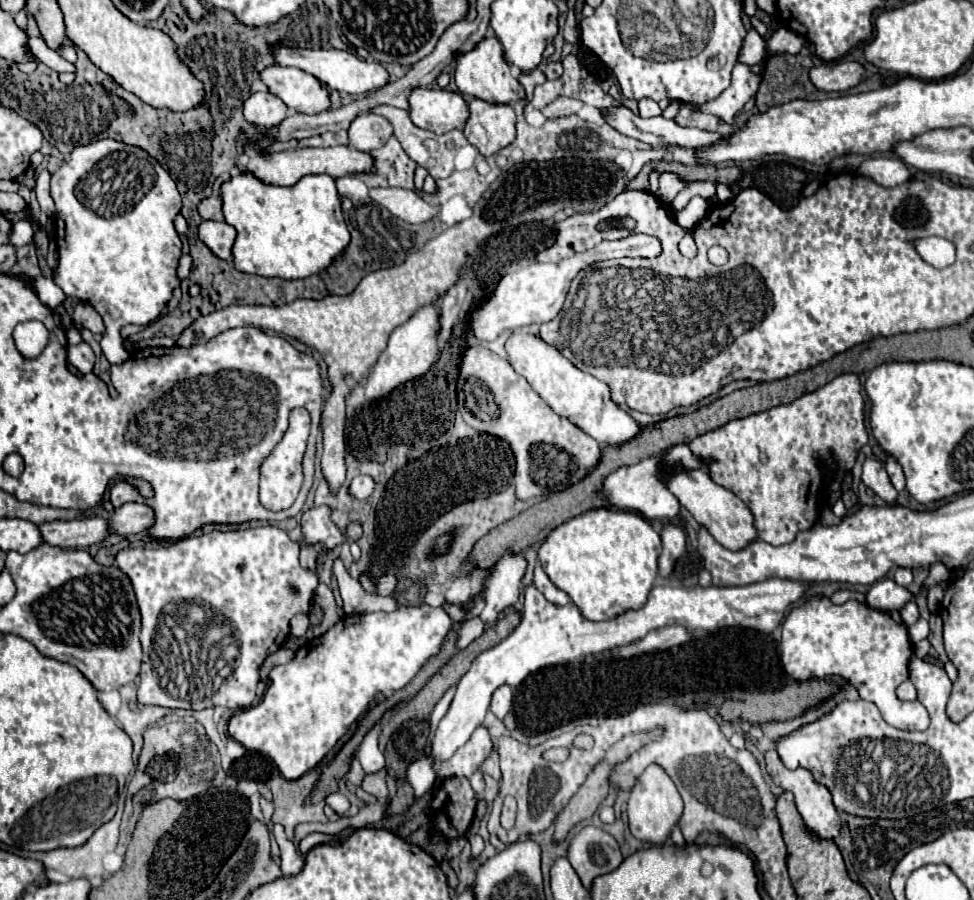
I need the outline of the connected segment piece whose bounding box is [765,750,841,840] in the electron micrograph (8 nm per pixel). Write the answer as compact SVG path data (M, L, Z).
M769 750L765 754L765 764L767 764L767 774L771 776L771 780L781 786L783 790L787 792L793 792L795 796L795 804L797 804L797 810L805 822L805 826L817 834L819 838L825 838L825 840L833 840L837 834L839 834L839 828L841 828L841 820L839 820L839 814L831 802L831 794L827 792L827 788L823 788L821 784L815 784L811 780L811 772L803 772L803 768L797 768L797 770L789 770L783 766L783 762L779 760L779 754L775 750Z

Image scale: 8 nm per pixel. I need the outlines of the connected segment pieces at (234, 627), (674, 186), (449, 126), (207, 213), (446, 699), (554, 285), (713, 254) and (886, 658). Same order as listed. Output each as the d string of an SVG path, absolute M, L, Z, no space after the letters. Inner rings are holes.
M313 506L305 510L301 516L301 542L293 542L289 534L277 526L259 526L247 530L229 530L229 532L209 532L199 538L183 538L169 546L161 548L125 548L117 554L117 566L131 578L137 604L143 618L141 644L143 644L143 664L141 664L141 682L137 688L137 700L141 704L155 704L165 708L189 708L189 710L205 710L211 706L227 706L227 708L247 708L255 700L257 684L259 684L259 666L267 658L267 654L275 652L283 646L289 636L289 620L297 614L307 614L309 604L313 600L313 592L319 584L317 570L305 570L299 564L301 544L323 544L323 550L333 550L345 542L357 542L363 536L363 528L359 522L347 524L343 530L335 526L331 520L329 506ZM167 600L183 600L177 604L167 604ZM197 624L197 628L179 630L179 626ZM193 644L197 648L195 656L181 654L183 646Z
M665 172L663 176L659 176L659 188L655 194L655 198L659 202L665 202L665 204L671 204L673 198L679 194L679 190L683 190L683 180L675 180L675 176L671 176L669 172Z
M415 88L409 96L411 120L415 126L445 134L469 120L469 106L461 94L435 88Z
M211 196L211 198L207 198L207 200L203 200L199 204L199 214L201 214L203 220L219 220L219 222L223 222L225 218L223 218L221 206L223 206L221 198L219 196Z
M451 686L445 694L443 694L443 698L435 704L435 708L433 708L433 712L431 712L431 716L429 716L429 736L427 736L427 754L431 754L431 744L433 744L433 734L435 734L435 728L437 728L437 724L439 724L439 720L447 714L447 710L449 710L449 704L451 704L451 700L453 700L453 696L455 696L455 686Z
M631 234L621 240L603 240L591 250L585 250L581 254L575 254L571 258L561 260L559 264L543 264L536 260L522 257L506 267L501 277L499 286L495 288L495 294L491 294L479 312L471 316L471 328L479 340L495 340L505 330L517 330L531 324L543 324L553 320L559 310L563 308L563 302L567 298L571 280L577 276L579 270L593 266L601 260L611 258L657 258L661 254L661 240L649 234Z
M713 246L708 251L709 261L717 266L720 266L728 261L727 251L720 246Z
M809 598L803 606L795 606L789 612L781 628L781 664L791 678L809 680L839 676L859 692L861 700L873 702L887 724L899 730L925 730L929 726L929 714L923 708L923 704L903 702L895 696L895 688L909 676L909 658L913 654L913 646L909 642L907 628L903 624L895 624L895 620L889 614L873 610L867 604L859 604L855 600L845 602L843 606L835 606L829 598Z

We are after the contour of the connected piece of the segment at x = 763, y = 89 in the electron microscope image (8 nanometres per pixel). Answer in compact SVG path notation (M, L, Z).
M783 54L767 60L757 92L759 112L799 98L799 90L809 90L809 58L801 54Z

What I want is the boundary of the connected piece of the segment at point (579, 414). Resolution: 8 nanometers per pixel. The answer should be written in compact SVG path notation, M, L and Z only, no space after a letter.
M515 332L507 340L505 348L511 366L527 378L531 388L547 402L547 406L551 406L555 414L571 420L583 432L593 436L601 446L621 446L641 432L641 426L611 400L609 386L595 376L575 368L555 346L543 342L537 336Z

